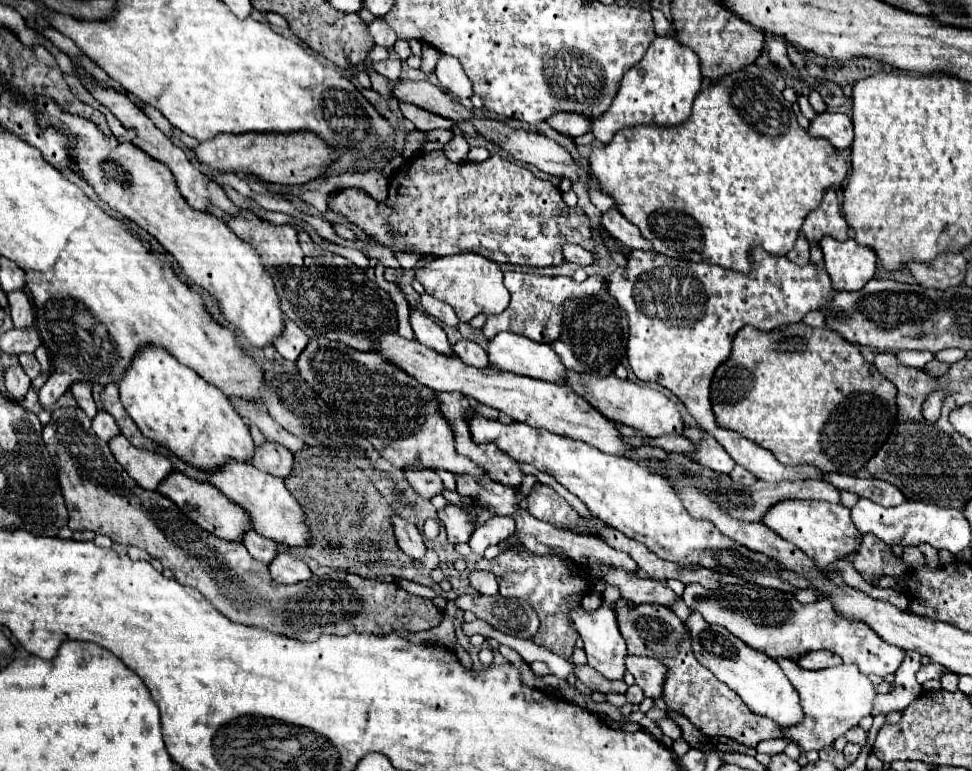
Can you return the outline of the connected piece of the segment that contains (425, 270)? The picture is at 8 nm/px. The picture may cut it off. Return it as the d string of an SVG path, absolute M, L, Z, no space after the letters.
M456 253L448 257L436 257L434 261L426 263L416 271L416 279L424 285L428 295L452 305L452 309L464 323L468 323L478 313L498 315L510 303L510 293L502 283L500 267L478 253Z

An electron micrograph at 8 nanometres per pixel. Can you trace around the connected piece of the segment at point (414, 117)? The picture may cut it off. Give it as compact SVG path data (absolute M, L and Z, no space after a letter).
M400 103L400 109L402 109L402 115L416 125L418 131L452 129L452 119L448 119L448 117L430 113L430 111L426 111L426 109L416 107L416 105L410 105L410 103Z

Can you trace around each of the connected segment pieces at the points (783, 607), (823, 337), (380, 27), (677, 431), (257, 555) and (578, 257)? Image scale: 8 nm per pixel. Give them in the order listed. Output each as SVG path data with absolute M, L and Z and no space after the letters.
M686 585L682 601L700 613L708 623L726 627L734 637L742 639L748 647L764 651L772 659L798 659L800 655L816 649L826 649L842 657L846 665L858 665L864 675L888 675L894 673L902 659L904 649L886 643L876 631L858 619L844 619L832 605L830 597L816 603L802 605L792 593L784 593L772 587L750 585L726 585L720 589L706 589L702 585Z
M792 323L792 325L782 325L774 331L758 331L752 325L744 325L736 335L734 335L734 343L732 343L732 355L716 369L714 379L712 379L712 391L710 391L710 401L712 401L712 411L716 417L716 423L724 429L732 429L736 433L740 433L742 437L754 441L756 445L772 451L772 455L776 455L776 459L780 459L780 463L812 463L816 467L820 467L822 471L836 471L836 473L856 473L860 471L868 459L872 459L876 455L876 451L882 447L882 443L888 439L894 421L896 421L896 387L882 377L876 367L872 363L868 363L860 351L858 345L848 343L842 335L838 335L836 331L830 331L828 327L822 329L814 329L806 323Z
M374 17L374 21L370 23L370 33L374 37L376 45L384 45L384 47L392 47L396 43L396 31L386 23L384 17Z
M572 373L572 391L576 391L578 395L584 395L584 399L588 399L588 403L592 403L592 407L596 407L610 421L624 423L636 431L642 431L648 437L684 435L686 425L676 403L652 387L636 385L632 381L622 381L614 375L606 379L592 379L592 375Z
M248 531L248 533L244 535L242 543L244 543L246 549L250 551L250 555L252 555L256 561L264 563L264 565L270 565L272 559L276 557L276 553L278 553L278 543L274 543L272 539L266 539L266 537L262 537L262 535L258 535L256 531Z
M564 243L564 247L562 247L562 255L564 255L564 259L574 261L574 263L580 263L580 265L588 265L588 263L592 263L592 253L586 251L586 249L580 247L580 245Z

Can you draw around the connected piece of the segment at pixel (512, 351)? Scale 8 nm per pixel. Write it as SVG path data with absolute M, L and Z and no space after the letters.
M498 333L494 339L488 341L488 357L490 357L490 365L498 371L526 375L532 379L544 379L558 385L568 385L568 375L566 375L568 369L564 367L562 359L552 351L552 347L546 343L536 343L524 335Z

